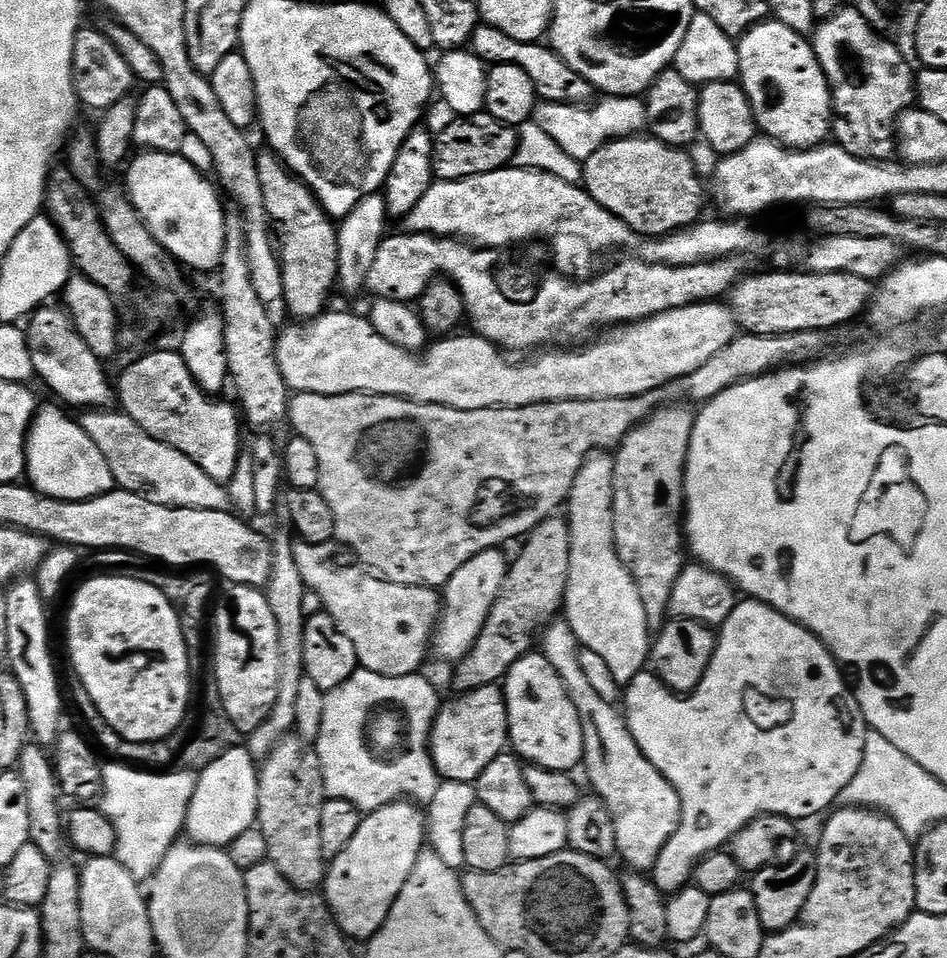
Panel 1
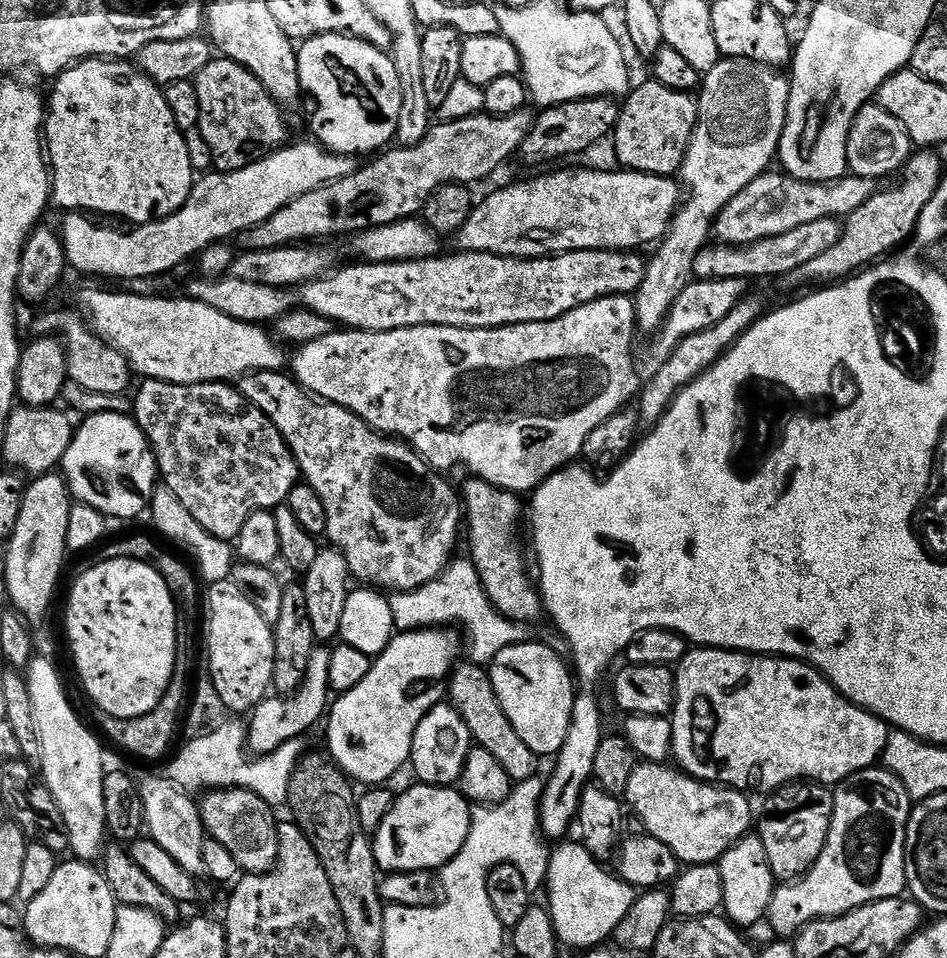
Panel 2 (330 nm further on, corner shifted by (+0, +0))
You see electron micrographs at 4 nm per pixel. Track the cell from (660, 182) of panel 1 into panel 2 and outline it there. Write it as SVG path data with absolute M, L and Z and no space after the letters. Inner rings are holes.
M649 80L638 88L633 87L625 97L619 114L619 120L612 135L614 150L623 169L644 172L648 175L671 177L679 173L684 162L685 152L692 141L696 129L700 105L697 97L689 92L675 91L662 86L655 80Z

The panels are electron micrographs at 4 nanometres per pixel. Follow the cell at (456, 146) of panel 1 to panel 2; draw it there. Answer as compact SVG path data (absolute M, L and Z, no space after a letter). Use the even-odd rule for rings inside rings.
M592 96L589 100L571 100L565 104L553 104L535 117L532 129L526 134L522 157L528 164L548 164L551 160L564 160L576 156L599 140L606 141L613 135L619 120L621 105L606 96Z

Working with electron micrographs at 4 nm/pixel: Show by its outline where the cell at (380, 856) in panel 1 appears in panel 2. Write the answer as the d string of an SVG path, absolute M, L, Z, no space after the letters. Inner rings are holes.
M419 782L413 783L413 788L408 788L404 793L399 793L396 796L394 806L390 810L390 814L386 814L386 818L382 818L382 826L378 826L378 830L371 837L372 849L374 850L374 858L376 859L376 867L381 873L387 874L389 872L409 872L410 870L426 870L432 872L443 866L451 865L452 861L456 859L457 854L462 850L463 844L467 840L467 835L470 834L471 828L471 814L473 805L459 790L452 786L437 786L434 784L422 784Z

